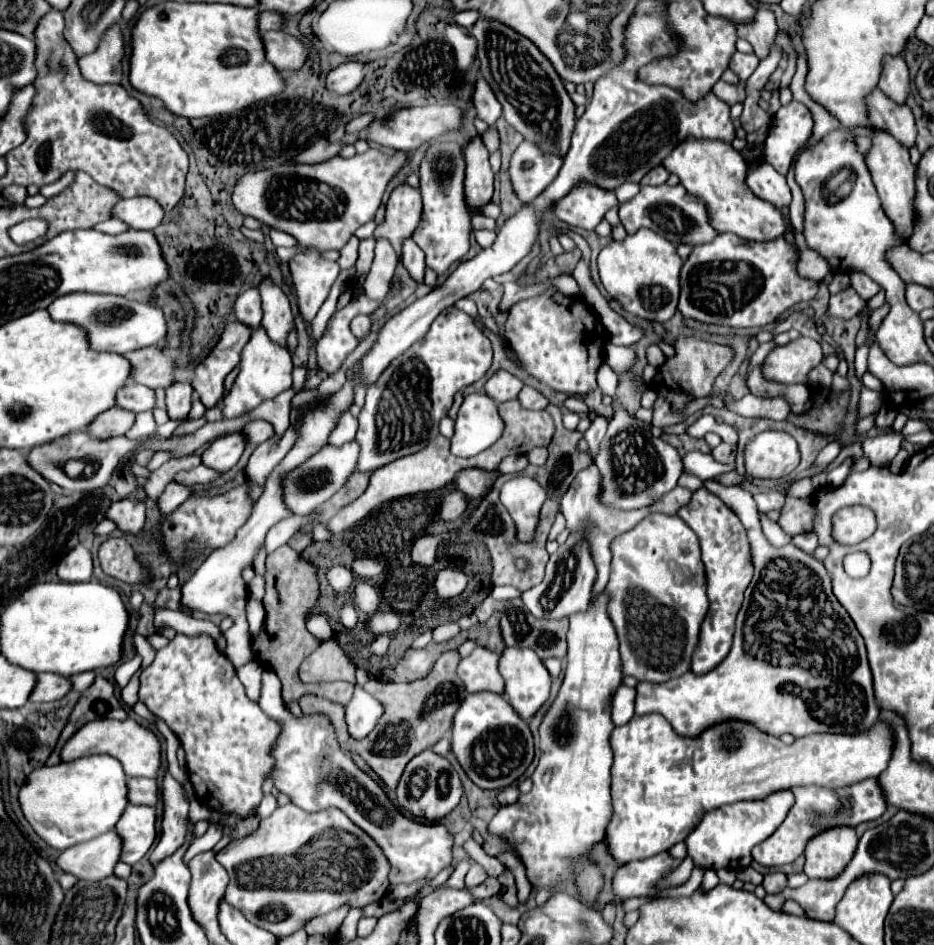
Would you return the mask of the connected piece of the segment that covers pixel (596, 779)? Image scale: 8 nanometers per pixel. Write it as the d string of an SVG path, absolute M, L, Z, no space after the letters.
M601 593L595 603L589 605L587 611L571 615L571 627L567 633L569 643L569 655L567 655L567 669L563 685L543 715L539 723L539 737L541 737L541 757L539 765L533 773L533 789L525 795L519 795L519 799L511 805L505 805L497 811L493 821L489 823L487 831L491 835L505 835L519 857L525 863L527 879L537 885L541 891L537 893L537 905L545 903L553 895L553 883L567 879L571 871L577 875L577 885L581 889L581 895L593 901L597 893L601 891L603 877L601 871L591 865L585 857L579 857L583 851L587 851L591 845L599 843L605 837L605 825L609 823L613 815L611 807L611 759L613 751L609 745L609 735L613 731L611 721L611 697L621 685L621 657L619 657L619 643L615 627L611 625L611 619L607 615L607 595Z

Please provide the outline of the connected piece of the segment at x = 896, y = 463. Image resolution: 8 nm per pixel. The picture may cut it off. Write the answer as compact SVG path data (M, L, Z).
M901 447L901 449L899 449L899 453L893 457L893 461L891 461L891 465L889 465L891 473L899 473L899 471L905 467L907 459L909 459L909 453L907 453L907 451Z

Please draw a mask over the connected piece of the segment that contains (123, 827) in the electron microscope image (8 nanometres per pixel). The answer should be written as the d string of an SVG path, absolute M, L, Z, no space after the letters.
M127 805L119 823L115 825L117 835L123 839L123 863L135 865L153 845L155 831L155 809L143 805Z

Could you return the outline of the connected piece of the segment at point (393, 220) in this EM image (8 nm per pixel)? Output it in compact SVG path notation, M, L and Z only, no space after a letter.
M403 183L391 191L383 225L375 229L375 237L387 237L401 255L403 239L411 237L421 219L421 193L419 189Z

